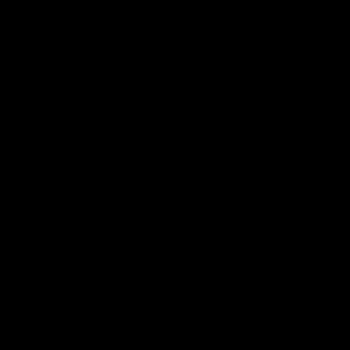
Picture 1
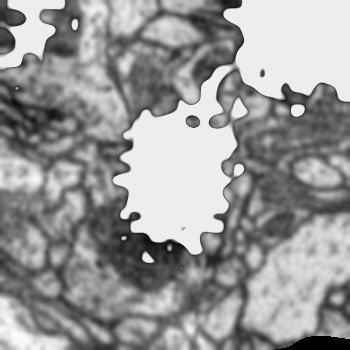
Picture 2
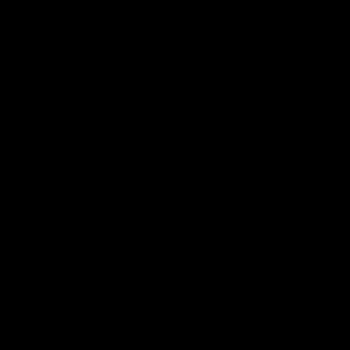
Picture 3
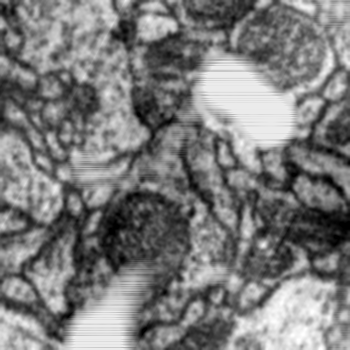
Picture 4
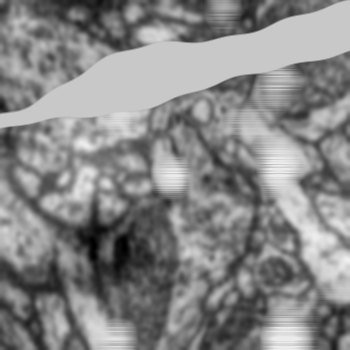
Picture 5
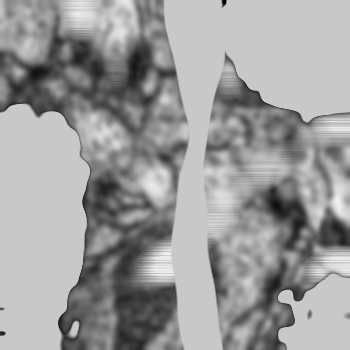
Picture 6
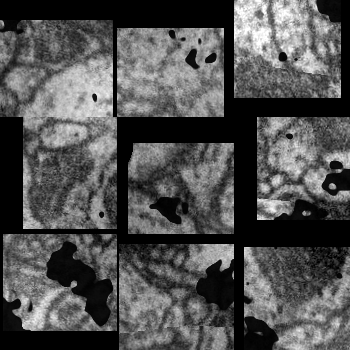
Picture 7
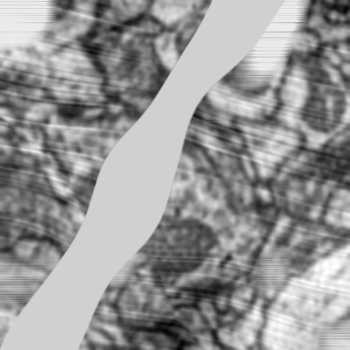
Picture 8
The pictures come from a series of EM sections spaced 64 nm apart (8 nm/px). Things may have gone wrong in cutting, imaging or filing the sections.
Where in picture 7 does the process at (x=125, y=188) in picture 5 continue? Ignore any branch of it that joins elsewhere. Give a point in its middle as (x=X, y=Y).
(x=198, y=310)

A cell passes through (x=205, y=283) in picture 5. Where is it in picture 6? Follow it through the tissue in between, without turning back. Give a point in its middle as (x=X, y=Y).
(x=135, y=305)

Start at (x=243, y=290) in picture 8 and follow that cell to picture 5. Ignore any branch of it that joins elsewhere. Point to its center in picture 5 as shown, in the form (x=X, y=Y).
(x=277, y=305)

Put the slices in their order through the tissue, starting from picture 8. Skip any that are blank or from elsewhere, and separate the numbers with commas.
8, 2, 7, 4, 6, 5

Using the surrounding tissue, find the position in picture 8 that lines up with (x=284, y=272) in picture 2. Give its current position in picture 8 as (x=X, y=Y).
(x=294, y=302)

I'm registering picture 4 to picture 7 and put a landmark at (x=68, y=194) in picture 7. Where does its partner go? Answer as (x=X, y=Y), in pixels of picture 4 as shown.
(x=166, y=87)

